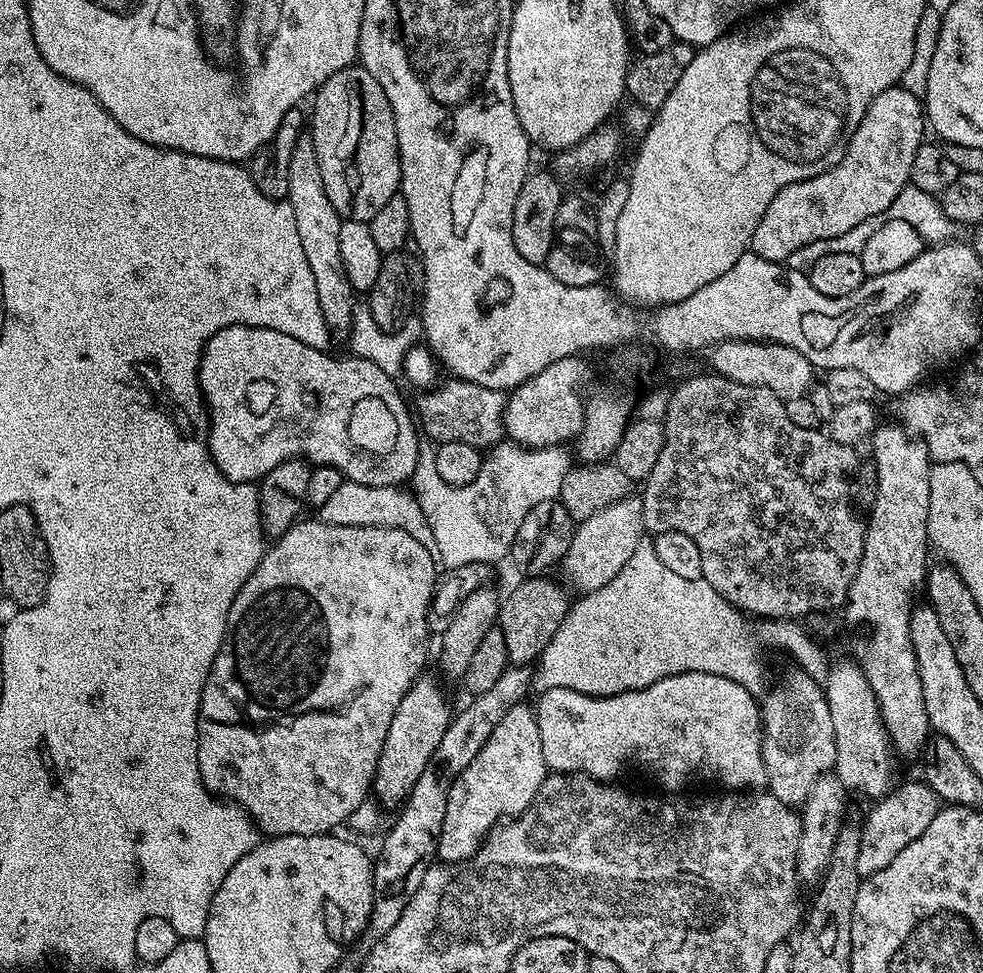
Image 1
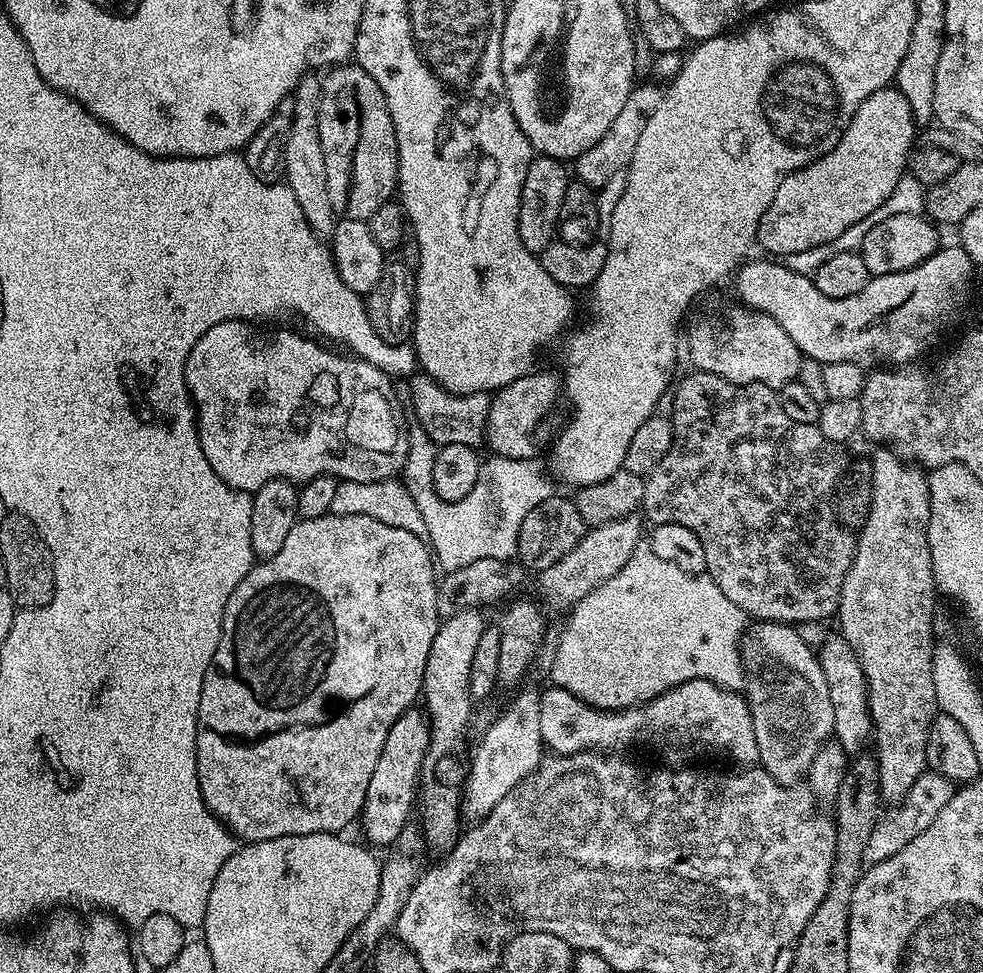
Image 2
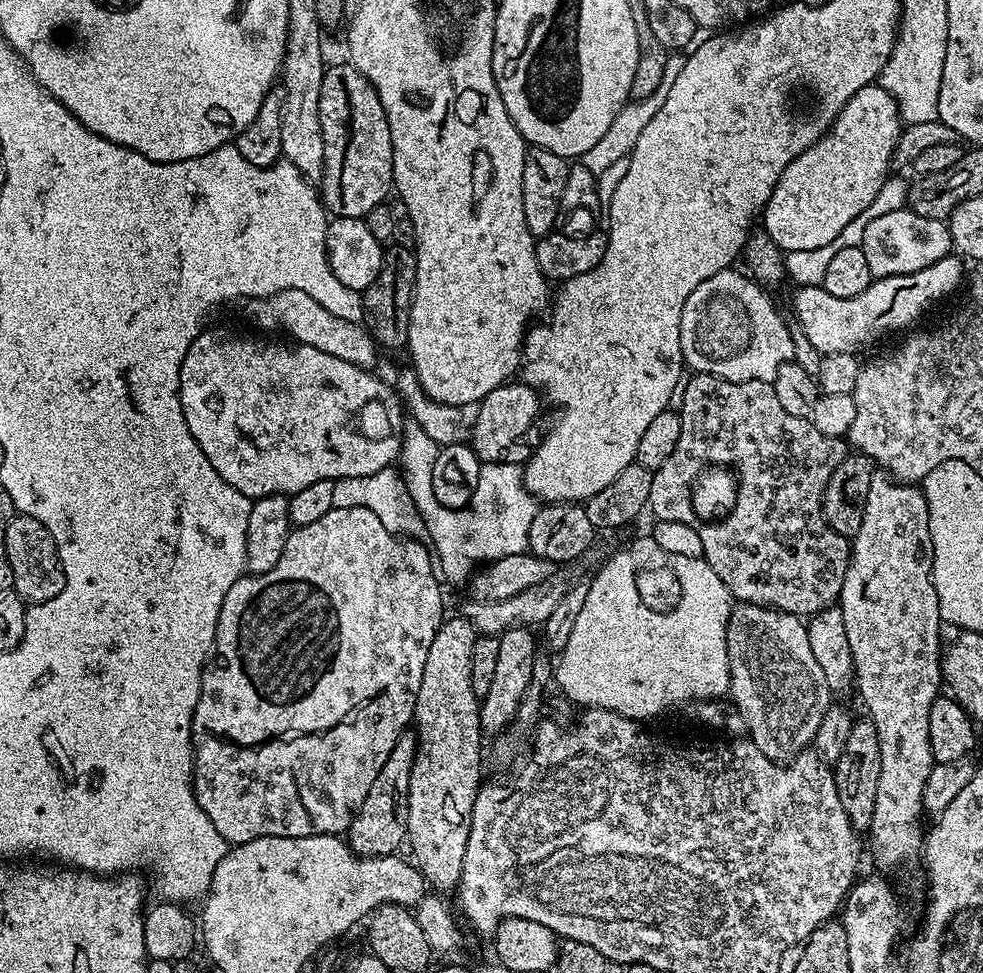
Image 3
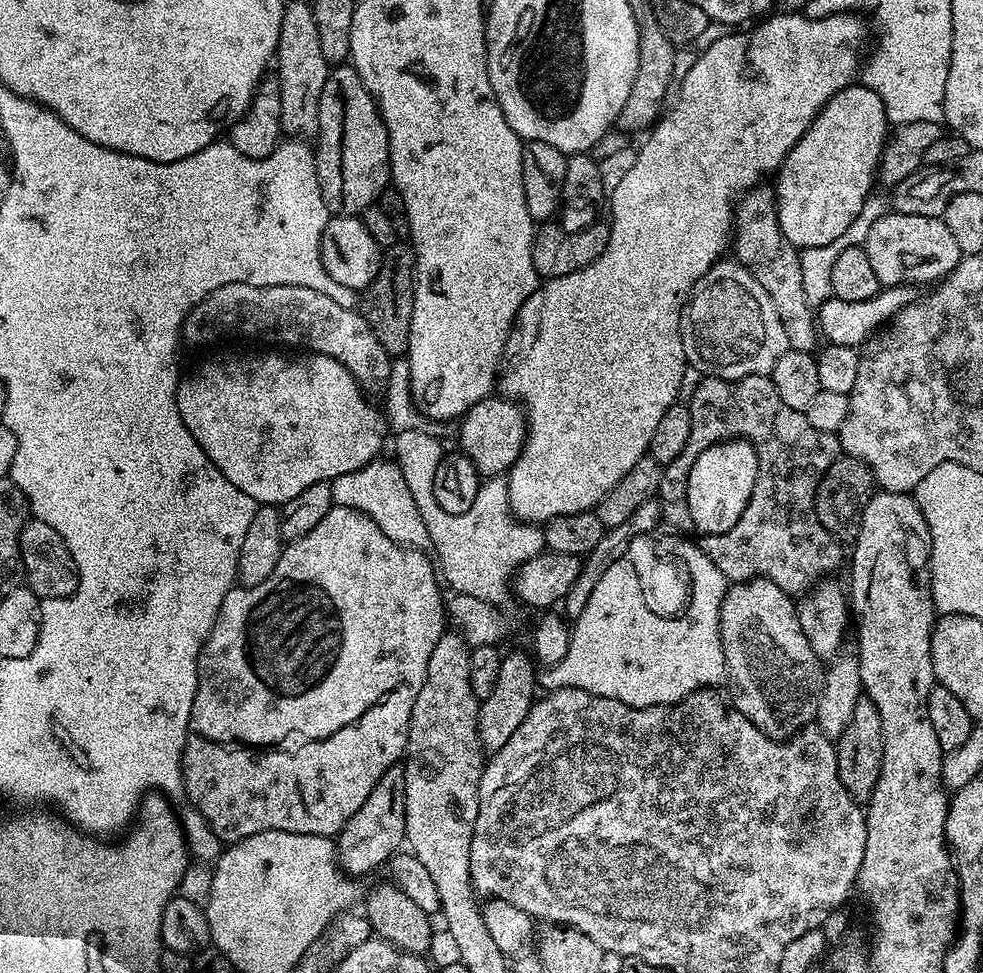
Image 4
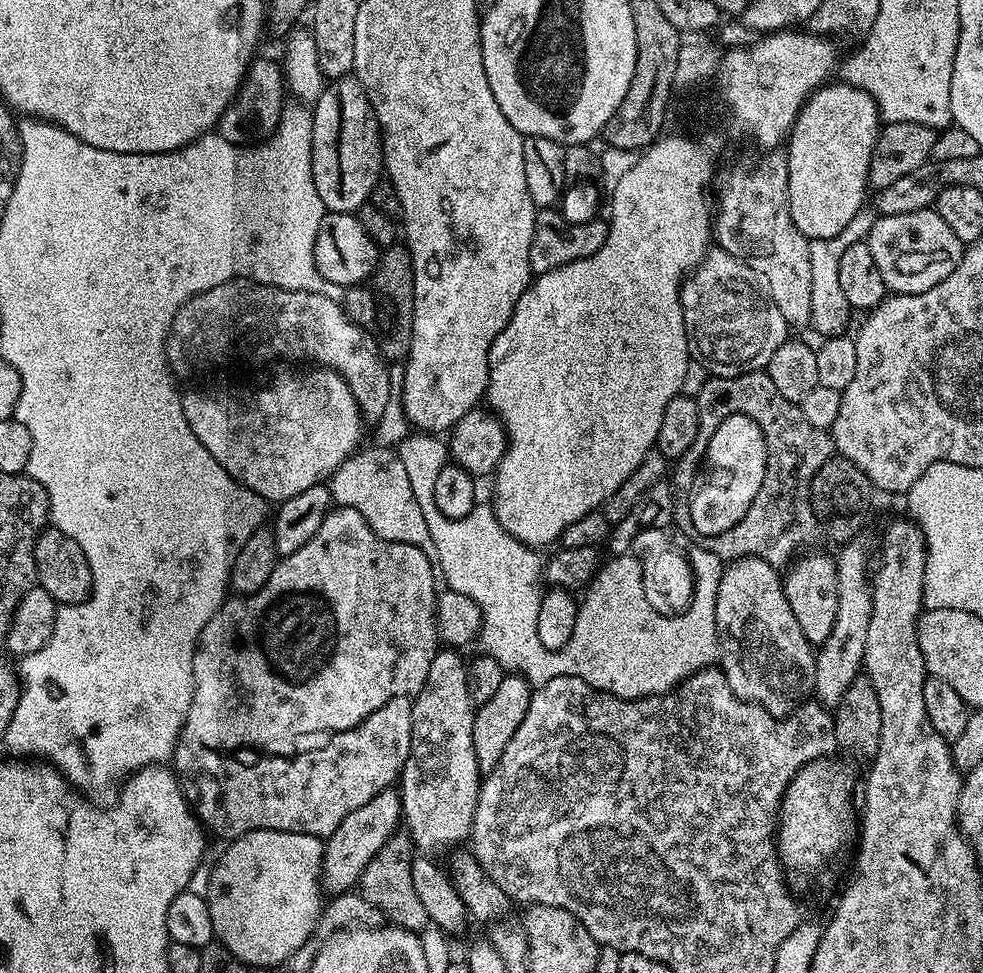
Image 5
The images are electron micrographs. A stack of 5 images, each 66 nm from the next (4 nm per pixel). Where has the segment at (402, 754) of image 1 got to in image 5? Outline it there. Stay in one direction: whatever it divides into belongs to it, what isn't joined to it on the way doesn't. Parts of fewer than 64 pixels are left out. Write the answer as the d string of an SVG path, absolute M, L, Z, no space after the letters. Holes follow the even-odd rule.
M395 787L383 788L377 796L370 798L370 802L366 802L366 806L358 806L354 814L346 814L346 818L342 818L342 826L326 837L324 861L320 867L323 891L339 894L355 889L366 866L370 866L370 858L374 858L374 854L386 846L401 824L400 794Z

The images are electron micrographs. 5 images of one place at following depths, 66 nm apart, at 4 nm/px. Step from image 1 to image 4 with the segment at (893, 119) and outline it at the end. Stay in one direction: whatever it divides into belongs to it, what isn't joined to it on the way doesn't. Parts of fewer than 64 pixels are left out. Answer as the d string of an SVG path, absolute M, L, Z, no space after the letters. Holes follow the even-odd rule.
M862 82L849 84L826 101L806 134L793 146L774 176L778 226L797 250L826 246L826 242L834 242L834 238L842 238L842 234L846 234L850 222L858 218L858 210L862 210L866 198L873 195L872 183L877 183L880 155L889 135L890 125L882 98L878 98L878 94L874 94L874 90Z

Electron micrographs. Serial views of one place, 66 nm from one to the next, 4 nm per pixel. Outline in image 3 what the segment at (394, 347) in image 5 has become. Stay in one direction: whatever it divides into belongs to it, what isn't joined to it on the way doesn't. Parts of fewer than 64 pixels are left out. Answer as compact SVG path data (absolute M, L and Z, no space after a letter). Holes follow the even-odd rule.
M393 243L391 246L385 247L384 265L378 274L378 278L374 278L374 282L370 282L370 286L362 293L364 300L364 320L372 339L376 341L381 349L384 348L400 348L403 349L408 343L408 331L410 330L410 314L412 313L412 294L416 290L416 253L410 249L403 249L402 246Z

